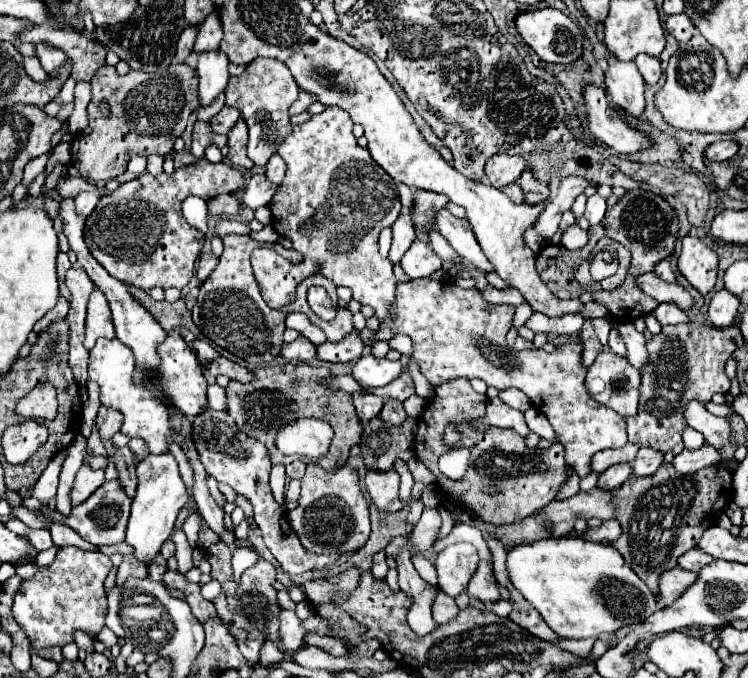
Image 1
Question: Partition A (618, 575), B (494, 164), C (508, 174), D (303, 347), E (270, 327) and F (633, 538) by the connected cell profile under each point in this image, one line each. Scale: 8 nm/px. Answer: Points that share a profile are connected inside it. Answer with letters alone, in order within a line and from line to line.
A
B C
D
E
F

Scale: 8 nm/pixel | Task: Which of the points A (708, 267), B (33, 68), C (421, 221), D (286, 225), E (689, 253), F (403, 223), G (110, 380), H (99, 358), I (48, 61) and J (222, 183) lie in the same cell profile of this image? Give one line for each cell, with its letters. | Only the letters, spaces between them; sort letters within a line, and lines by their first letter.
A E
B
C
D
F
G H
I
J

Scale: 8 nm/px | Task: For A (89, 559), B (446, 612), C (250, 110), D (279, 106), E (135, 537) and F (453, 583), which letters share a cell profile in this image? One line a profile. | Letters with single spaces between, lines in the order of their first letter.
A
B
C D
E
F

